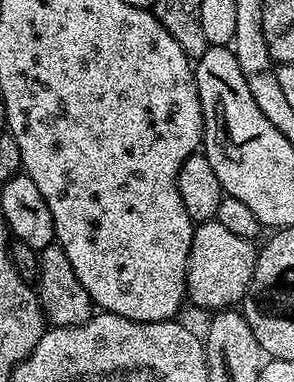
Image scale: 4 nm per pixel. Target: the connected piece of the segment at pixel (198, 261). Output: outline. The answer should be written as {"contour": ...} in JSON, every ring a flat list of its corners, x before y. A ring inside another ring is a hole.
{"contour":[[215,219,195,225,188,259,187,299,200,308,228,310,239,305,254,278,257,245,246,238,238,238]]}

